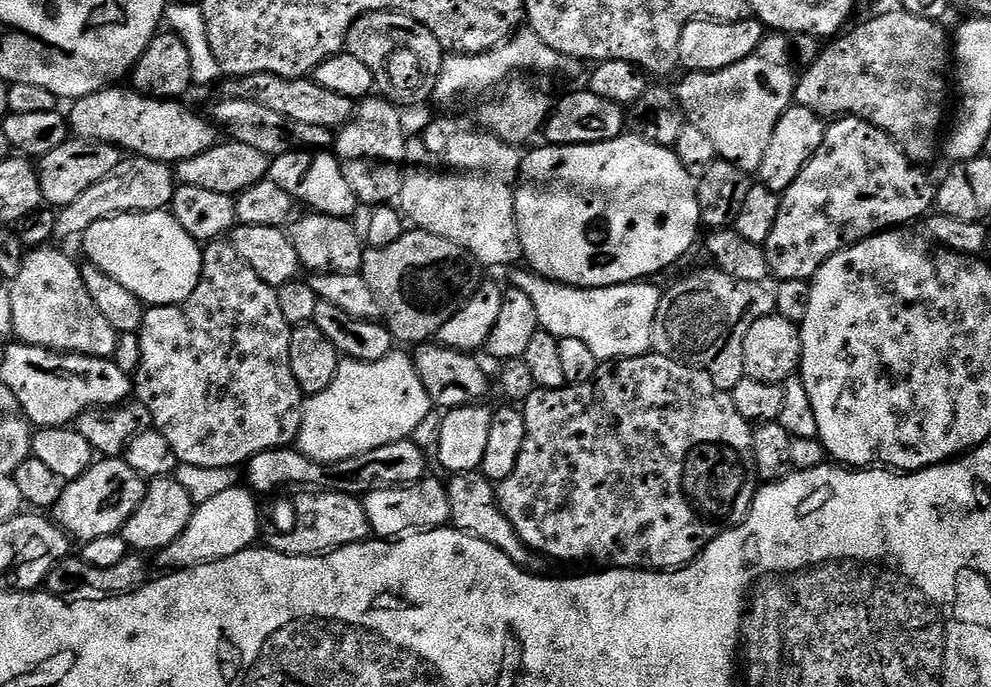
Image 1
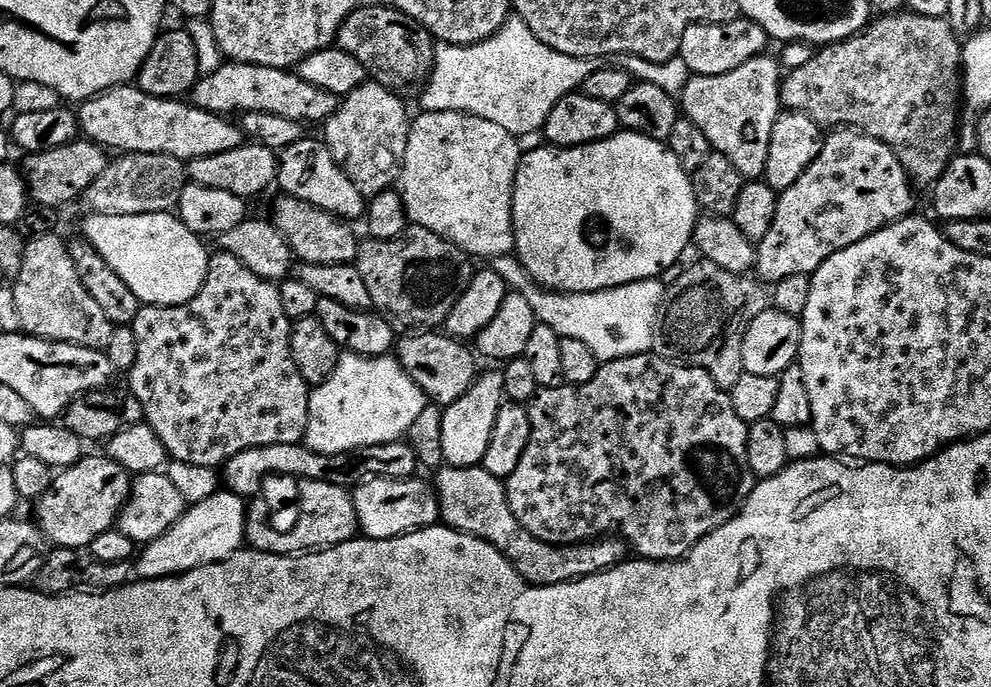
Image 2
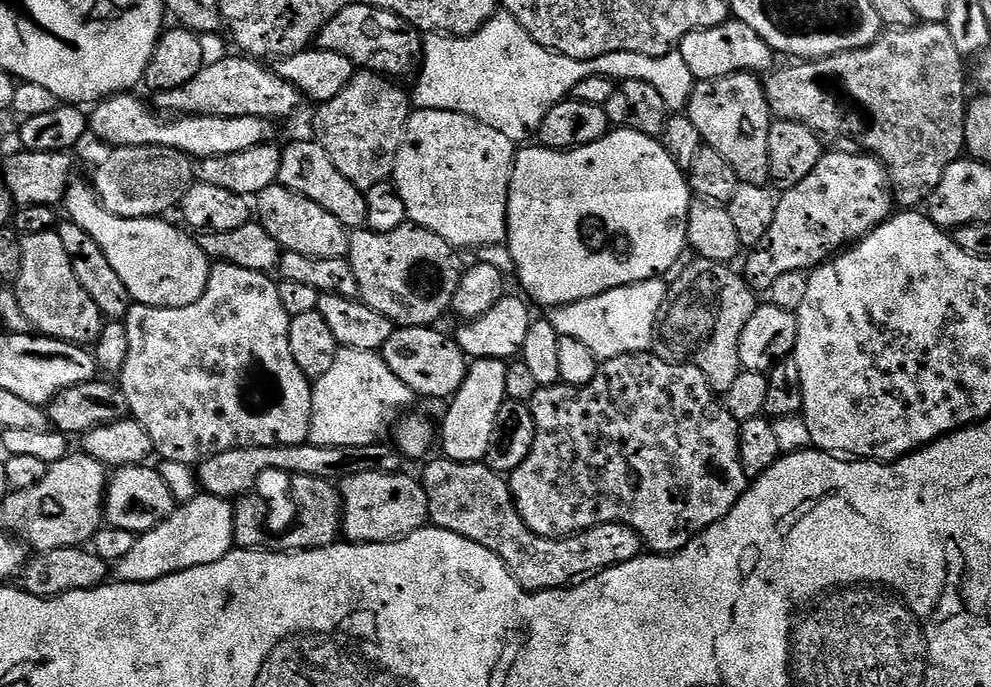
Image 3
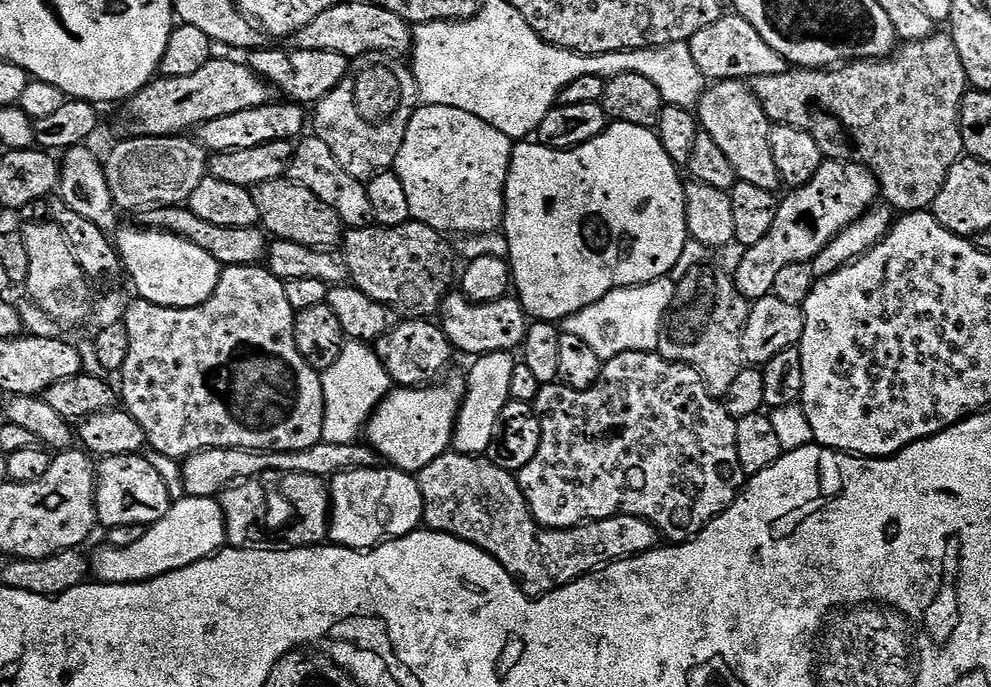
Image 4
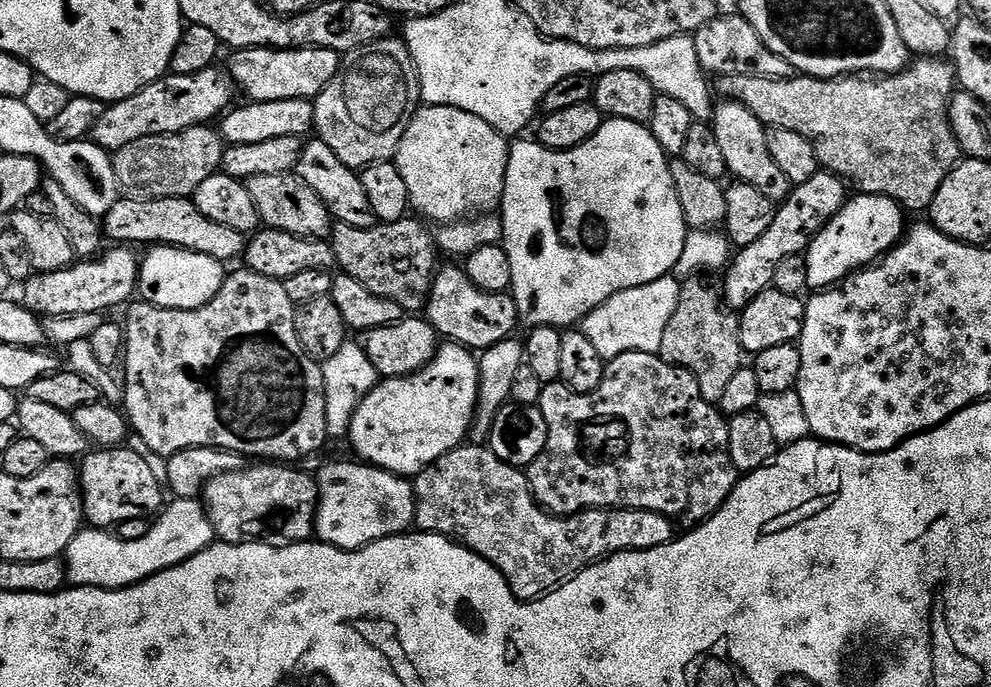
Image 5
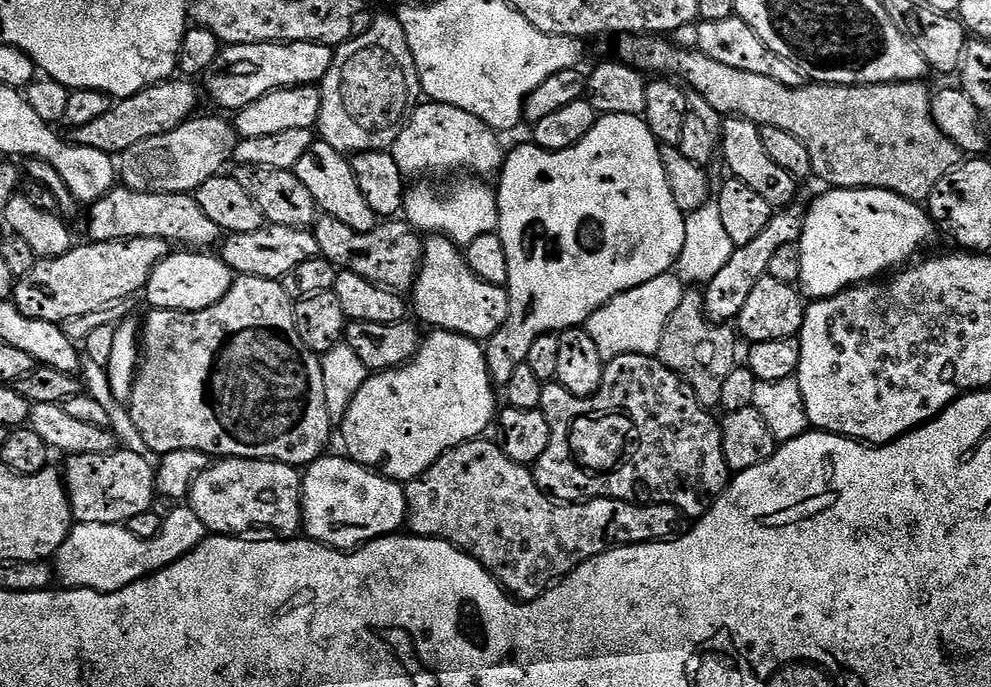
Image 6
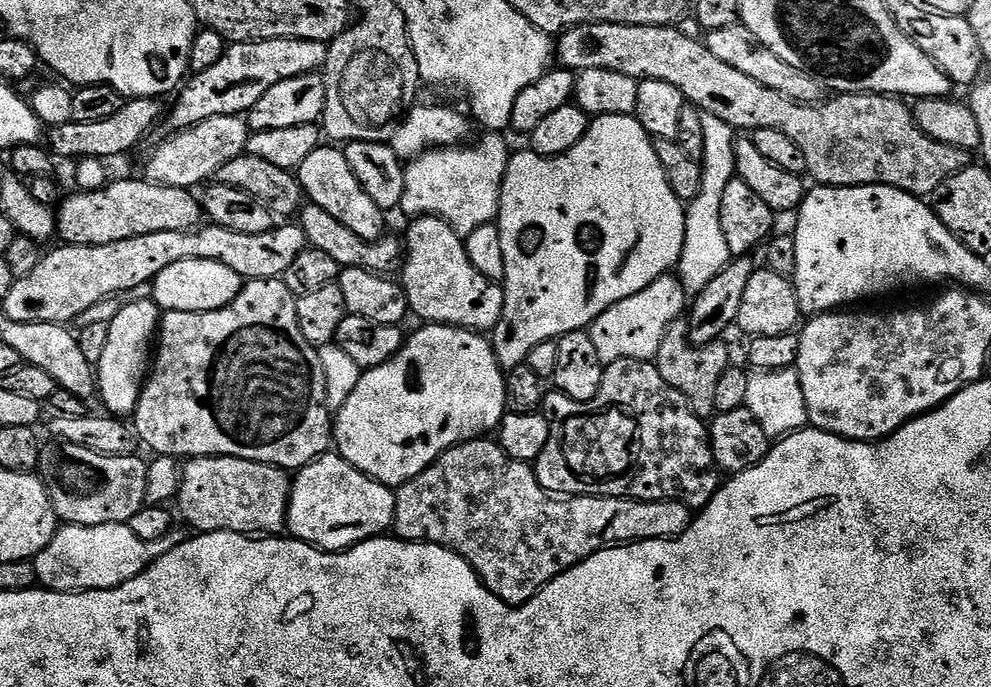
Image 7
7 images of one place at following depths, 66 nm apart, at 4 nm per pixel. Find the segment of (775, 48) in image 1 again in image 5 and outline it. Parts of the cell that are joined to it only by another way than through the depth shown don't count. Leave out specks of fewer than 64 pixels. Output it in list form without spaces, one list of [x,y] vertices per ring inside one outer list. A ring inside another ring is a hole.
[[[724,100],[715,105],[710,121],[714,130],[714,138],[718,138],[718,147],[722,149],[722,158],[726,158],[726,166],[729,173],[739,183],[754,186],[770,202],[777,206],[787,200],[793,190],[793,184],[786,174],[782,174],[781,168],[770,158],[770,149],[766,147],[766,134],[768,129],[746,105],[739,104],[733,100]],[[736,175],[736,176],[735,176]]]

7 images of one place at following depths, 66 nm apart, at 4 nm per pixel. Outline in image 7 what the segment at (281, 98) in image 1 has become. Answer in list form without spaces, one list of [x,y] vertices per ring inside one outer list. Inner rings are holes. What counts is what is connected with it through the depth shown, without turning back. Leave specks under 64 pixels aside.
[[[138,96],[125,102],[122,110],[118,110],[118,114],[102,118],[102,122],[78,122],[73,119],[69,124],[51,129],[47,133],[50,151],[53,157],[60,159],[61,156],[64,160],[72,160],[71,162],[81,160],[108,162],[111,156],[124,156],[131,148],[138,147],[147,138],[148,131],[159,122],[160,104],[159,99]]]

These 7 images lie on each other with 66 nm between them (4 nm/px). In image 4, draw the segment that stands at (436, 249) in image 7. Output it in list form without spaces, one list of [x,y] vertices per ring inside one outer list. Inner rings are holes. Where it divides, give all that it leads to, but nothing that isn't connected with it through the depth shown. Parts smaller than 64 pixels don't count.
[[[453,290],[440,303],[438,323],[457,353],[465,352],[468,358],[475,358],[495,352],[515,353],[523,345],[530,317],[515,298],[495,300],[489,304],[475,304],[459,291]]]

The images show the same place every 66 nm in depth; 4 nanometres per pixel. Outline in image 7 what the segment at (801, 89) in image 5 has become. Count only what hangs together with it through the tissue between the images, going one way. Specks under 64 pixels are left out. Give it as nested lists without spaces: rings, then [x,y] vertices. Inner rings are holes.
[[[610,22],[580,24],[559,37],[554,56],[559,67],[571,68],[577,74],[582,70],[614,70],[637,82],[670,82],[670,86],[678,86],[678,90],[682,90],[687,103],[701,112],[714,114],[714,118],[722,118],[722,122],[744,134],[751,134],[754,130],[782,130],[782,134],[786,134],[802,149],[802,154],[806,154],[808,172],[816,179],[815,183],[825,188],[861,188],[867,184],[881,184],[894,186],[911,196],[928,198],[934,190],[938,190],[938,186],[942,186],[942,182],[946,182],[946,178],[958,174],[970,164],[969,153],[964,149],[934,142],[934,138],[922,134],[918,122],[912,117],[912,108],[904,105],[907,103],[903,99],[881,96],[878,92],[849,92],[833,95],[833,100],[799,104],[797,100],[786,98],[786,94],[778,94],[778,90],[770,90],[770,86],[762,86],[762,82],[734,70],[734,66],[710,54],[703,39],[682,34],[676,26],[630,26]]]

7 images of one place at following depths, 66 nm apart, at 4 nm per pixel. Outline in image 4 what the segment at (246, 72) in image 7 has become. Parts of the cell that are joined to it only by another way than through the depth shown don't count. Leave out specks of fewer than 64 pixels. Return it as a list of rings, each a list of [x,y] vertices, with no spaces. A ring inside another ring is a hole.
[[[265,46],[253,51],[246,63],[260,75],[260,78],[273,89],[281,92],[281,97],[295,102],[301,106],[315,106],[342,78],[346,78],[350,67],[349,57],[342,54],[334,54],[330,50],[287,50]]]

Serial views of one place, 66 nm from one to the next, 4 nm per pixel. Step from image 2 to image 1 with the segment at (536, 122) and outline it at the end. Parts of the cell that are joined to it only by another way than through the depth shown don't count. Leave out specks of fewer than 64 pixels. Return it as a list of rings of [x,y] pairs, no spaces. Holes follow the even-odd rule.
[[[520,30],[488,52],[479,52],[473,56],[445,55],[435,99],[452,100],[455,96],[468,96],[471,92],[488,92],[500,83],[503,85],[509,78],[524,74],[520,72],[560,72],[567,64],[570,64],[569,57],[558,54],[558,50],[550,50],[550,46],[546,46],[538,34],[531,30]]]

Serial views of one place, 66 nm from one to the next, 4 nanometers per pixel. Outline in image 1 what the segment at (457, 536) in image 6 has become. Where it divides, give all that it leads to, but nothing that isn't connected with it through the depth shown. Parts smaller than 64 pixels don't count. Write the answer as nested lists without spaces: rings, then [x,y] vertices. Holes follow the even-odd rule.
[[[479,470],[457,472],[447,481],[446,487],[450,498],[451,527],[470,534],[482,542],[490,542],[490,546],[494,546],[499,552],[505,552],[514,563],[528,566],[528,563],[534,559],[534,553],[518,538],[518,534],[514,530],[514,526],[510,526],[506,514],[502,514],[500,504],[496,501],[496,488],[493,481],[487,480],[483,472]]]

